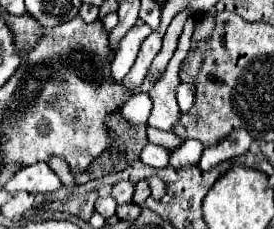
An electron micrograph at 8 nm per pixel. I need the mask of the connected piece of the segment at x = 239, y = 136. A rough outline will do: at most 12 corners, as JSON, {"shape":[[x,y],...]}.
{"shape":[[234,130],[222,142],[204,148],[198,166],[210,170],[218,162],[244,154],[250,134]]}

